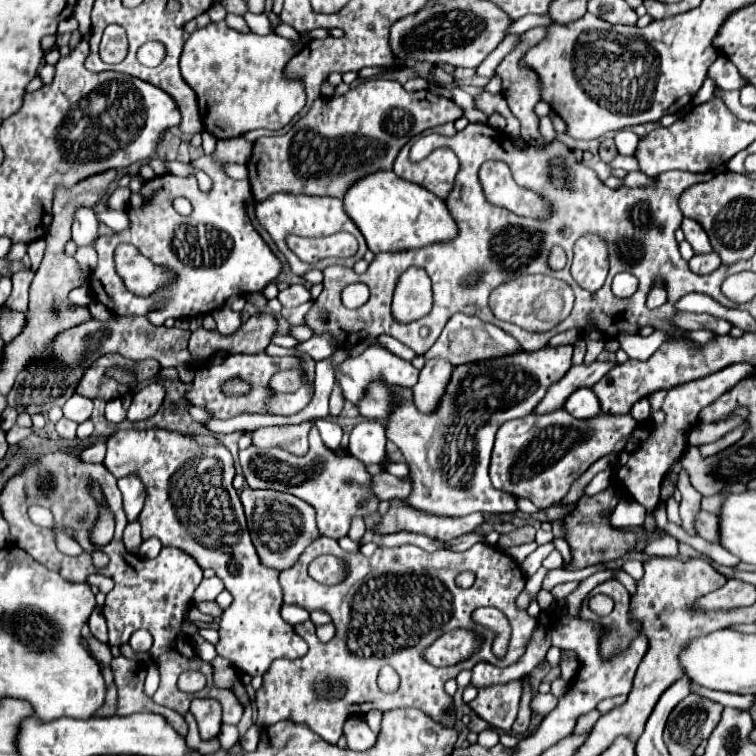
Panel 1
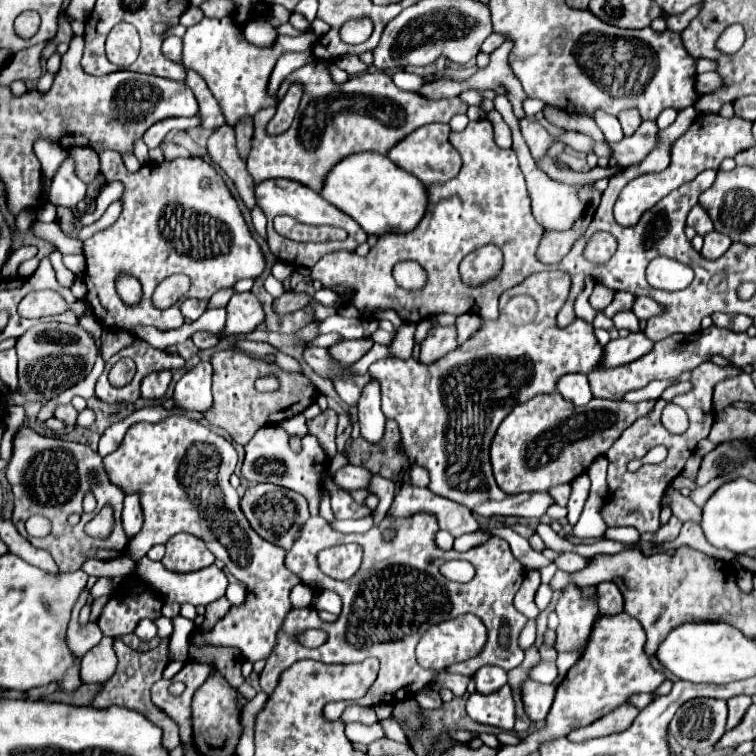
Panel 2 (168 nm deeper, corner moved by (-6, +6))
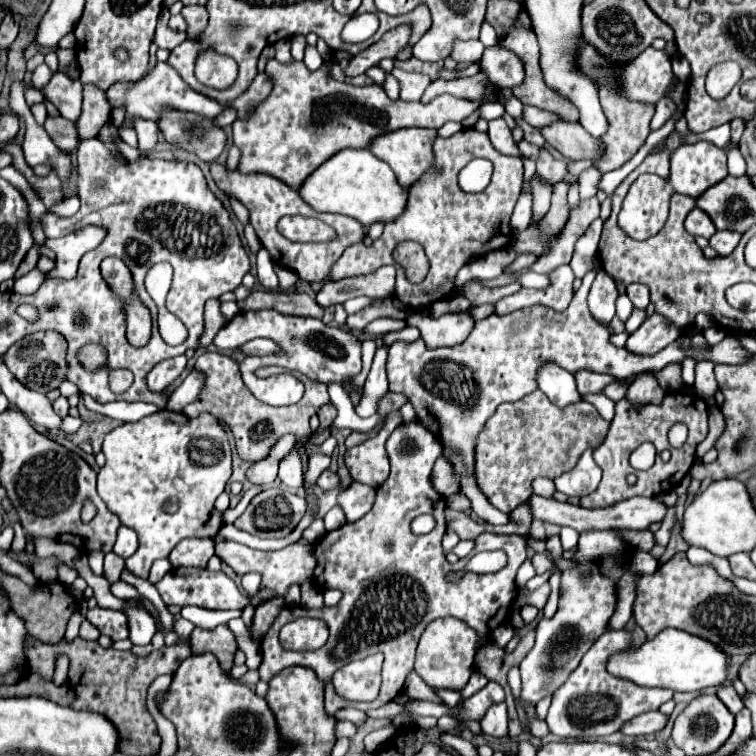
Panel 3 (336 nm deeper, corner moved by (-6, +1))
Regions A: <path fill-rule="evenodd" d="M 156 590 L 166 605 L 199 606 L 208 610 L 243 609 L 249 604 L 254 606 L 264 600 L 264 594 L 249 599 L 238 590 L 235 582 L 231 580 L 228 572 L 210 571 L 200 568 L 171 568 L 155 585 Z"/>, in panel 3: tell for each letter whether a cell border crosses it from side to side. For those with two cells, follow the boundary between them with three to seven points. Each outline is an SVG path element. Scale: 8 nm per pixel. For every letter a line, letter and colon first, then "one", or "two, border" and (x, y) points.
A: one

